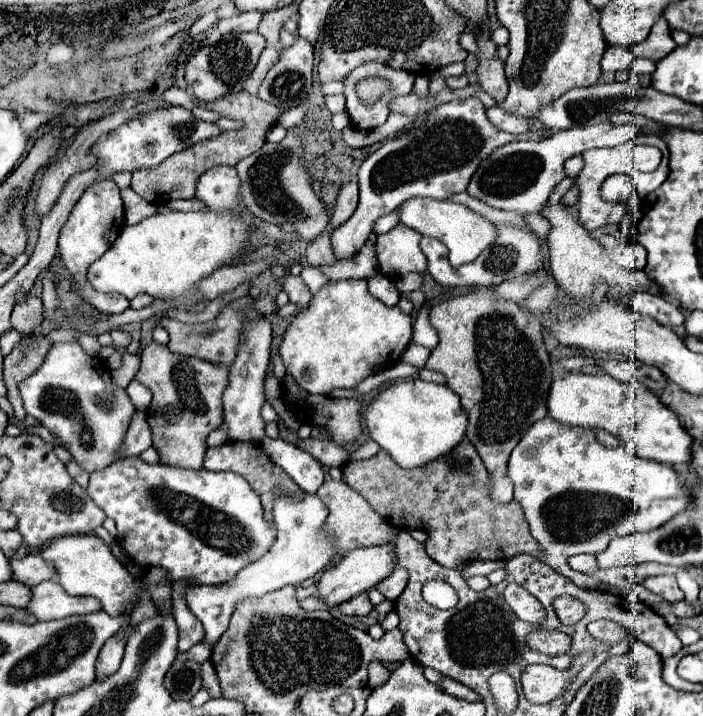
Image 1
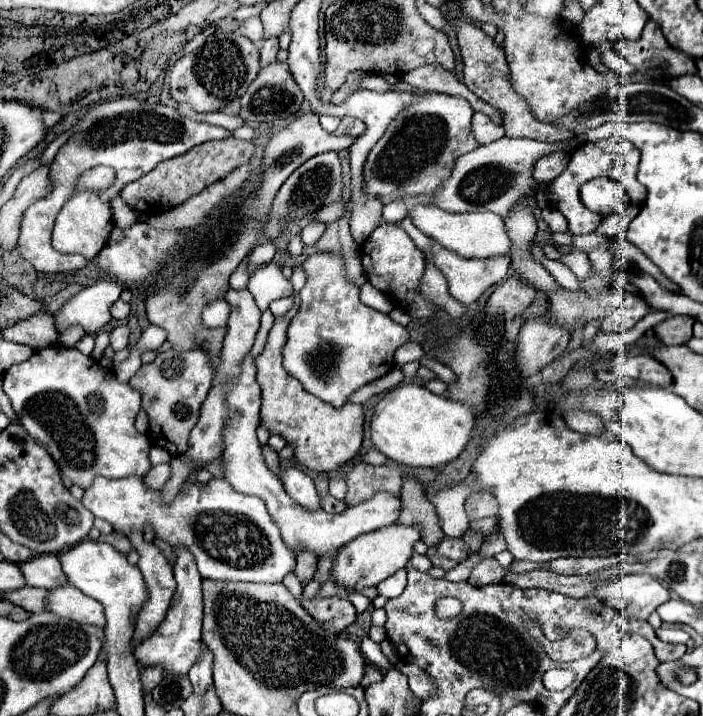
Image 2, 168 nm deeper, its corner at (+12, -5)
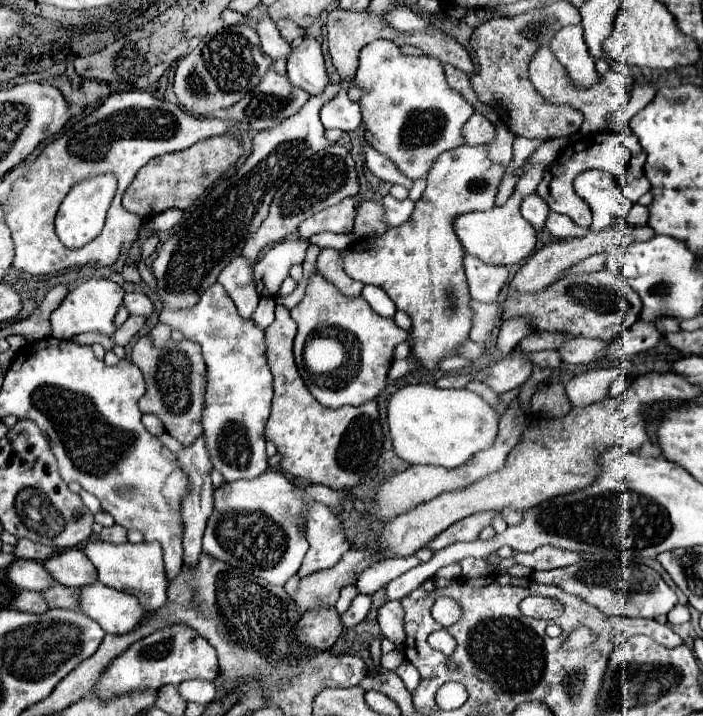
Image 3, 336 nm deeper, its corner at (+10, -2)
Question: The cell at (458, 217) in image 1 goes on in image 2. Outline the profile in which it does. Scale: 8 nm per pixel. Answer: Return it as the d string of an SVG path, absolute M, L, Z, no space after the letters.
M414 205L408 211L412 223L442 247L458 253L460 257L492 257L506 255L510 251L510 239L504 229L504 221L494 213L450 213L436 205Z

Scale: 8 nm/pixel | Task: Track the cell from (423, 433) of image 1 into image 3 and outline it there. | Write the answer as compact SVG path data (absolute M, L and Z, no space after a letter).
M416 384L400 388L388 404L388 424L396 454L408 464L434 464L458 468L470 458L490 448L498 434L500 416L476 392L442 390L432 384Z

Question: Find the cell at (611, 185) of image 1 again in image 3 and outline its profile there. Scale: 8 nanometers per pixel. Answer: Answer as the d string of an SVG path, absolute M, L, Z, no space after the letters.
M584 170L574 178L574 190L590 204L594 214L592 230L604 230L616 220L626 220L632 202L618 190L618 182L602 170Z

